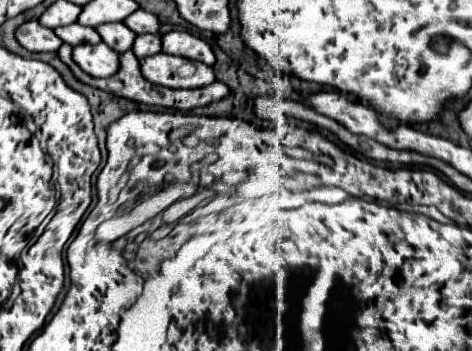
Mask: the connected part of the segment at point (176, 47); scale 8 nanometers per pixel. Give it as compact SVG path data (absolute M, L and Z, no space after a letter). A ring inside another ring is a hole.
M175 30L175 32L165 34L163 36L163 52L183 56L189 60L199 60L209 66L215 64L215 54L213 54L211 46L205 40L189 34L189 32Z

